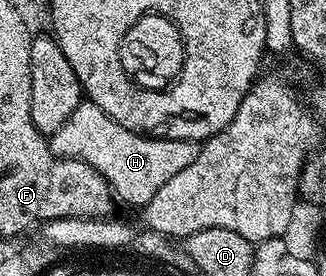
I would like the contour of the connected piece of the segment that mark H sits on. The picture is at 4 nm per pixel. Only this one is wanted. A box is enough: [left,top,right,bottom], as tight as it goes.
[48,98,199,206]

